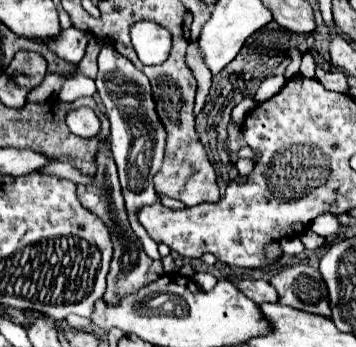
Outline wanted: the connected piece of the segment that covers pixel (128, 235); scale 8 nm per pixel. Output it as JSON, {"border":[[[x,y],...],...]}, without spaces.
{"border":[[[103,140],[99,144],[97,150],[97,172],[91,184],[77,186],[77,198],[81,202],[83,208],[91,210],[95,216],[99,216],[103,220],[103,224],[107,226],[109,234],[111,234],[111,242],[113,242],[113,260],[111,260],[111,270],[107,274],[107,290],[105,290],[105,300],[115,304],[119,302],[121,296],[125,296],[127,292],[135,292],[135,288],[149,284],[153,280],[157,280],[159,276],[163,276],[163,266],[159,260],[151,260],[145,250],[141,240],[135,236],[135,232],[129,226],[127,220],[127,210],[123,204],[123,196],[121,196],[121,188],[119,188],[119,180],[117,180],[117,166],[115,160],[111,156],[111,148],[109,142]]]}

